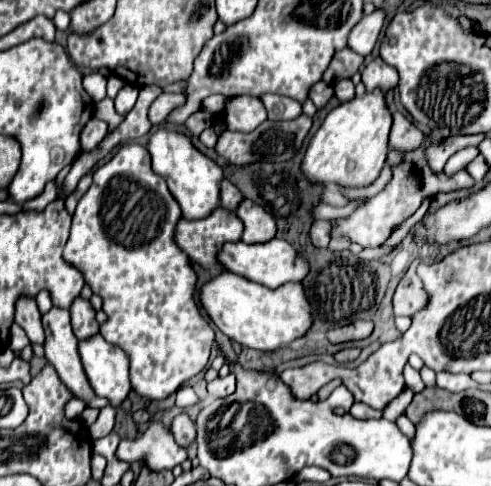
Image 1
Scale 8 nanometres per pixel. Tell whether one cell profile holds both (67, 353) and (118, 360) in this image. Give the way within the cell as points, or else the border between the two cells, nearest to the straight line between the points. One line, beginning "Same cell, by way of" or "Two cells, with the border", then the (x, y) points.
Two cells, with the border (77, 339), (80, 362), (82, 363), (84, 374), (87, 374), (89, 385), (96, 396), (108, 399), (110, 406)

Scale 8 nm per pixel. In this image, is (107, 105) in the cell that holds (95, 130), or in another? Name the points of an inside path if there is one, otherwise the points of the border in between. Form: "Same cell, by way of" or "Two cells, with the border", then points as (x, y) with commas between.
Two cells, with the border (93, 116), (98, 118), (98, 120), (103, 120), (104, 122), (106, 122), (106, 124), (108, 125), (107, 134)

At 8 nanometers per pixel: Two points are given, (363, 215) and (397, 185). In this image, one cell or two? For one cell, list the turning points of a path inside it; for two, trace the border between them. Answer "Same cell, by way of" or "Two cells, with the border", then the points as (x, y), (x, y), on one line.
Same cell, by way of (383, 202)

